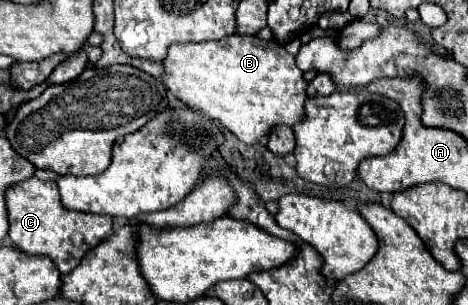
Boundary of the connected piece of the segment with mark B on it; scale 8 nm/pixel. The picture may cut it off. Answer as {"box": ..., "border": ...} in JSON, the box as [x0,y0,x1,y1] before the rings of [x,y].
{"box":[161,35,307,143],"border":[[[231,35],[219,41],[207,43],[173,43],[169,47],[167,57],[163,59],[165,71],[161,73],[163,85],[169,93],[173,93],[187,107],[205,113],[209,119],[223,123],[233,135],[237,135],[243,143],[263,141],[273,125],[293,125],[303,115],[303,103],[307,99],[303,81],[303,71],[295,65],[295,57],[285,51],[283,45],[275,41],[263,41],[259,37]]]}

